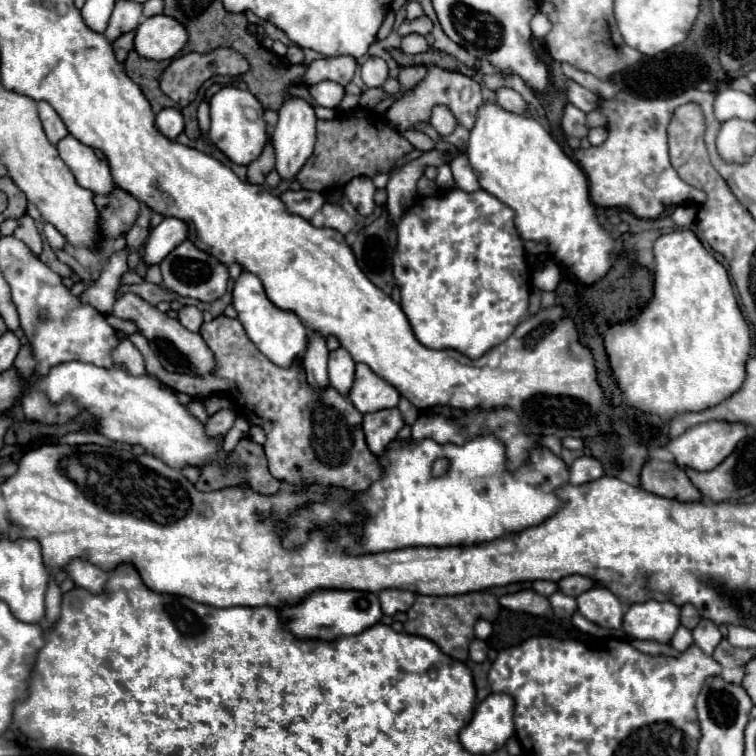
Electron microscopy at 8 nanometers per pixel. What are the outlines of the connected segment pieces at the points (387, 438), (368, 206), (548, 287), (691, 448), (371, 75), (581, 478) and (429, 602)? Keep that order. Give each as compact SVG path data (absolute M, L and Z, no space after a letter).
M398 408L364 414L362 428L372 454L382 454L384 448L398 436L402 426L404 426L404 420Z
M358 176L352 178L346 186L344 186L344 196L352 202L352 206L358 210L358 214L362 216L370 216L374 210L374 184L370 178L366 176Z
M551 262L533 274L532 283L543 291L554 291L559 284L561 275L561 266L555 262Z
M704 422L704 424L692 426L690 430L686 430L686 434L674 438L668 444L668 450L674 454L678 466L690 466L694 470L706 472L706 470L716 468L726 456L730 456L732 450L736 448L736 444L746 434L748 434L748 428L742 422Z
M370 56L362 66L360 66L360 72L362 72L362 80L368 88L380 88L384 84L384 80L388 78L388 66L382 58L378 56Z
M580 456L570 466L570 484L586 484L600 476L604 476L604 468L592 456Z
M470 592L460 596L424 596L418 594L414 606L408 610L408 620L404 624L408 634L416 634L422 638L430 638L444 654L450 654L450 658L458 662L468 660L468 646L474 640L474 624L480 618L494 620L500 612L500 604L496 596L482 594L482 592Z

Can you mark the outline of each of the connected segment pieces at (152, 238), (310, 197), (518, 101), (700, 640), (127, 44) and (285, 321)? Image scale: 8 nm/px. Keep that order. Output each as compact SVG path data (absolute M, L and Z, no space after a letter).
M164 218L156 228L150 230L148 240L144 244L146 264L162 262L162 258L166 258L166 254L170 254L170 250L174 250L186 238L186 222L182 222L180 218Z
M286 190L280 194L280 200L286 204L286 210L290 214L302 216L306 220L310 220L314 216L314 212L318 212L324 206L324 196L320 192L308 192L308 190Z
M500 88L496 102L498 102L504 110L514 112L514 114L524 114L526 108L528 108L528 104L524 102L524 98L522 98L516 90L512 90L512 88Z
M702 618L702 620L698 622L698 626L692 630L692 634L694 634L694 644L696 644L702 652L706 652L706 654L712 654L714 648L716 648L716 646L720 644L720 640L722 640L722 634L720 634L718 626L716 626L714 622L706 620L706 618Z
M134 30L130 32L130 34L122 34L120 38L116 38L114 42L112 42L112 48L114 48L114 54L116 54L116 60L118 62L124 62L126 60L126 56L128 56L128 52L134 48Z
M242 270L242 274L234 282L232 298L234 298L232 304L234 304L236 312L238 312L238 320L242 322L244 330L250 336L250 340L274 364L278 364L278 366L290 366L296 358L300 358L304 354L306 342L308 342L308 330L306 330L306 326L302 324L302 320L294 312L276 308L268 300L268 296L266 296L266 292L262 288L262 282L254 274Z

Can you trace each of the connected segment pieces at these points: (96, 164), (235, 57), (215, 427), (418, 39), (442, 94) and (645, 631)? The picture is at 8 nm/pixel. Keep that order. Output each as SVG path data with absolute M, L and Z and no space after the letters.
M68 134L66 138L62 138L62 142L56 144L56 148L60 152L60 158L72 170L80 186L100 196L110 194L114 180L112 180L108 162L100 160L90 146L78 142L72 134Z
M218 48L214 52L208 52L208 54L186 54L186 56L180 56L176 60L172 60L172 64L166 68L166 72L160 76L160 88L162 92L172 98L176 104L180 106L188 106L196 94L198 94L198 88L202 86L202 82L206 82L208 78L216 76L216 74L224 74L224 76L238 76L238 74L244 74L248 70L248 62L244 56L240 56L238 52L230 50L230 48Z
M224 408L224 410L218 410L216 414L212 414L210 422L206 424L206 432L208 432L210 436L224 438L226 432L232 428L234 420L236 420L236 412L234 412L234 410L226 410L226 408Z
M406 34L406 36L402 36L402 50L404 50L406 54L426 52L426 50L428 50L426 38L420 36L420 34Z
M430 66L428 74L424 76L424 80L420 80L414 88L404 90L394 100L394 104L386 112L386 118L392 124L392 128L396 128L396 130L408 130L408 128L414 128L416 124L422 124L422 122L428 124L432 108L438 106L438 104L450 108L450 112L456 116L458 124L470 130L474 126L478 108L484 104L482 94L480 94L480 84L474 78L468 78L468 76L460 74L460 72L444 70L440 66Z
M640 602L632 604L624 614L624 632L638 640L670 642L680 626L680 608L672 602Z

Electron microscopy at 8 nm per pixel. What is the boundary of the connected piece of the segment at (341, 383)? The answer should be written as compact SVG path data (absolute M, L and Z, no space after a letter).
M338 348L334 352L330 352L328 358L328 380L330 384L340 392L340 394L348 394L348 390L352 388L354 382L354 360L348 354L346 348Z

